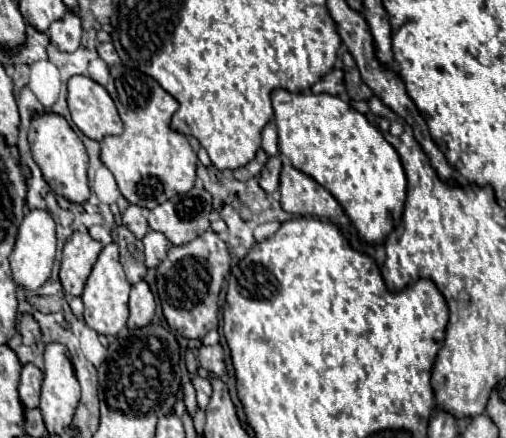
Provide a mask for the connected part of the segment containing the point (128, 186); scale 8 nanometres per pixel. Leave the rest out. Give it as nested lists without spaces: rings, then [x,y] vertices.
[[[123,63],[111,67],[111,79],[105,89],[115,101],[125,129],[119,137],[105,137],[101,141],[101,161],[113,173],[123,197],[133,205],[155,209],[155,205],[173,195],[187,193],[197,177],[197,155],[187,137],[171,129],[171,117],[179,103],[153,77]]]

